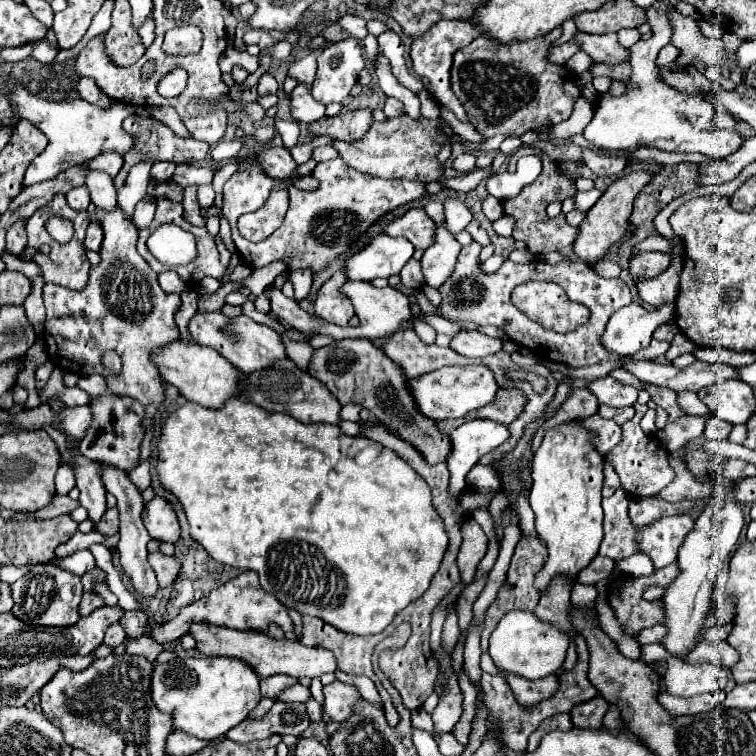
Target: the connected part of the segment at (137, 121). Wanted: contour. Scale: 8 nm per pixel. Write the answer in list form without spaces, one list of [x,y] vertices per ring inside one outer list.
[[[136,114],[128,116],[122,122],[122,128],[126,130],[126,134],[134,134],[136,138],[135,148],[128,152],[124,156],[124,163],[117,176],[114,178],[114,186],[116,190],[119,190],[126,181],[126,176],[134,164],[140,162],[140,160],[146,160],[146,158],[154,158],[154,162],[160,162],[160,160],[168,160],[168,162],[174,162],[174,164],[196,164],[200,160],[206,158],[210,146],[206,142],[198,142],[198,140],[186,140],[186,138],[180,138],[176,136],[168,126],[160,124],[158,120],[154,118],[142,118]]]

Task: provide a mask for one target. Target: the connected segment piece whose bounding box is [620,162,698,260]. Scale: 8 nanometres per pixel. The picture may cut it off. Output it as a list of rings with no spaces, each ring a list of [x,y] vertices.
[[[680,162],[680,164],[676,164],[676,166],[662,166],[660,172],[656,172],[656,174],[652,176],[650,184],[646,184],[646,186],[640,190],[640,194],[637,195],[634,201],[633,211],[630,216],[630,223],[635,225],[634,234],[632,234],[630,240],[626,240],[626,242],[622,244],[620,256],[628,260],[628,258],[630,258],[630,252],[632,252],[632,246],[634,246],[636,242],[640,242],[640,240],[644,240],[644,238],[648,238],[648,236],[656,236],[658,232],[652,228],[652,220],[654,220],[654,216],[660,212],[660,208],[664,208],[668,202],[672,202],[674,198],[678,198],[678,196],[682,196],[682,194],[694,190],[694,188],[698,188],[698,184],[696,184],[696,164]]]

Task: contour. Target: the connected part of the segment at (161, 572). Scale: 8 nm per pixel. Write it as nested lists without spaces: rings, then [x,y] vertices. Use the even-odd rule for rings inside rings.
[[[162,552],[148,554],[148,564],[150,564],[152,570],[156,572],[158,584],[160,584],[162,588],[172,586],[172,582],[176,580],[176,576],[178,576],[178,572],[180,572],[180,564],[176,564],[176,558],[174,558],[174,556],[164,556]]]

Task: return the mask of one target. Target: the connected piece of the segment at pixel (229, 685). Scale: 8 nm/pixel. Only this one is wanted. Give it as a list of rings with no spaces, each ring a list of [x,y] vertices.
[[[204,656],[178,658],[178,660],[170,660],[166,664],[154,662],[152,680],[150,680],[150,694],[152,694],[156,708],[160,712],[166,712],[172,716],[172,732],[182,730],[182,732],[186,732],[194,738],[200,738],[200,740],[214,740],[214,738],[220,738],[222,734],[226,734],[232,726],[246,720],[248,712],[262,698],[260,678],[256,676],[256,672],[252,672],[252,668],[248,668],[248,664],[244,664],[242,660],[220,658],[220,656],[216,656],[216,658],[204,658]]]

